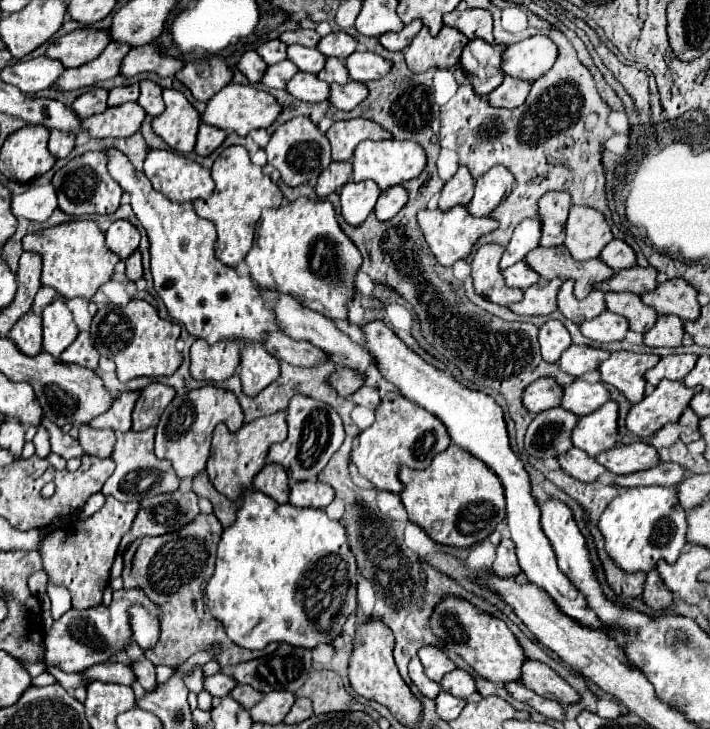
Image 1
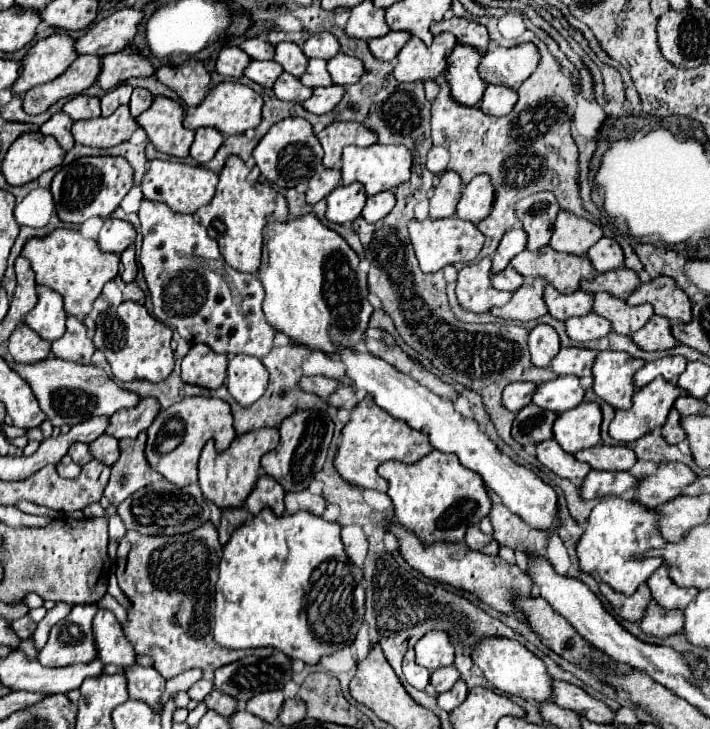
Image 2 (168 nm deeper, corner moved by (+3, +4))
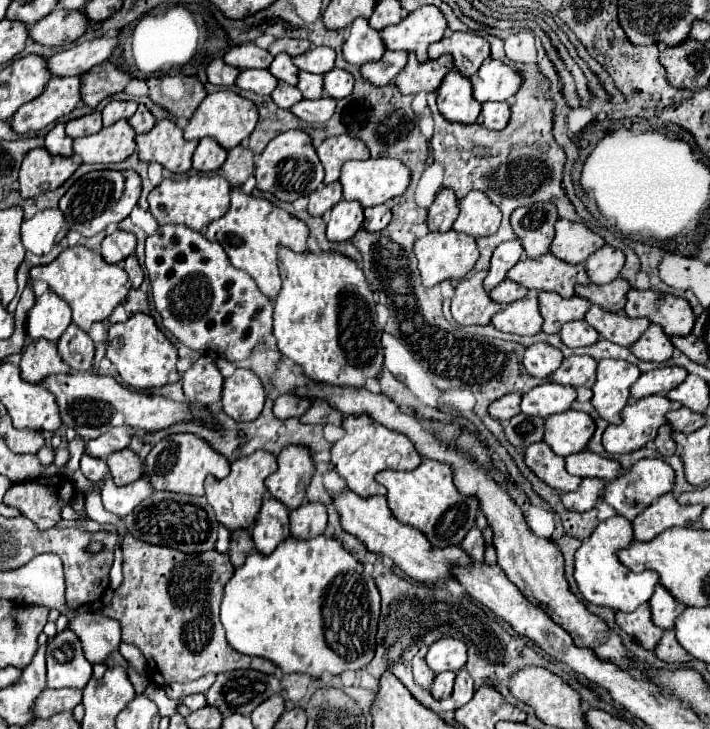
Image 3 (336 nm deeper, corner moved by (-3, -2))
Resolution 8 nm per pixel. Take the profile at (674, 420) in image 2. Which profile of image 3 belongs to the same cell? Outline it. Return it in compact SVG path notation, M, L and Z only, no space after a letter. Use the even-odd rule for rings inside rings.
M664 424L664 426L658 430L658 436L656 436L654 444L656 444L656 448L658 448L658 452L660 452L662 456L674 454L674 450L676 450L676 442L672 440L672 428L670 428L668 424Z

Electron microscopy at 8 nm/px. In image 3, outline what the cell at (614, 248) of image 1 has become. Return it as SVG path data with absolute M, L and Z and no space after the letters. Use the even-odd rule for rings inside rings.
M604 244L600 250L596 250L586 260L586 270L594 284L608 284L620 276L624 262L626 262L626 258L624 258L622 250L610 246L610 244Z

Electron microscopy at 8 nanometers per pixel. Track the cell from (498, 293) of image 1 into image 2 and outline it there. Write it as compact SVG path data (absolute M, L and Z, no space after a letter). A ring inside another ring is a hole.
M482 258L478 264L464 266L458 272L456 298L464 310L482 314L494 306L504 306L512 294L492 290L490 284L490 258Z

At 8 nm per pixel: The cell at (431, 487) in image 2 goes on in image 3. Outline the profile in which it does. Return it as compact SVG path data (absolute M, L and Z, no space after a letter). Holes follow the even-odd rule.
M424 460L416 470L384 470L376 476L376 480L388 490L386 498L394 516L402 524L418 528L436 548L460 544L466 532L476 524L476 516L480 512L478 500L474 500L474 496L462 496L458 492L454 484L454 470L450 468L450 464Z

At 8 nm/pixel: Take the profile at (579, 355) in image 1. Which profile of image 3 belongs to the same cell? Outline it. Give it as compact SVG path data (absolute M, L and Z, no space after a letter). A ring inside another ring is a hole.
M568 356L560 364L560 368L554 370L552 380L556 384L570 384L574 388L592 388L596 382L596 364L598 362L590 356Z

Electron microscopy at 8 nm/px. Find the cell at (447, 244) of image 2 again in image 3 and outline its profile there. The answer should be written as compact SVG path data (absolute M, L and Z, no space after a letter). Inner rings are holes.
M454 230L430 232L428 236L418 238L414 242L414 254L418 258L418 270L422 274L422 284L426 284L426 288L430 288L448 278L462 280L474 268L474 264L478 260L478 244L476 244L476 238L454 232Z

